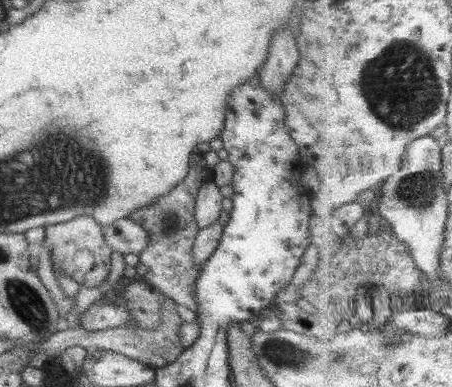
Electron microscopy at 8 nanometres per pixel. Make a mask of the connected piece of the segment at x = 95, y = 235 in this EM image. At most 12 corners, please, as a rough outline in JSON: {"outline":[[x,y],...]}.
{"outline":[[90,216],[43,226],[51,268],[100,286],[113,251]]}

